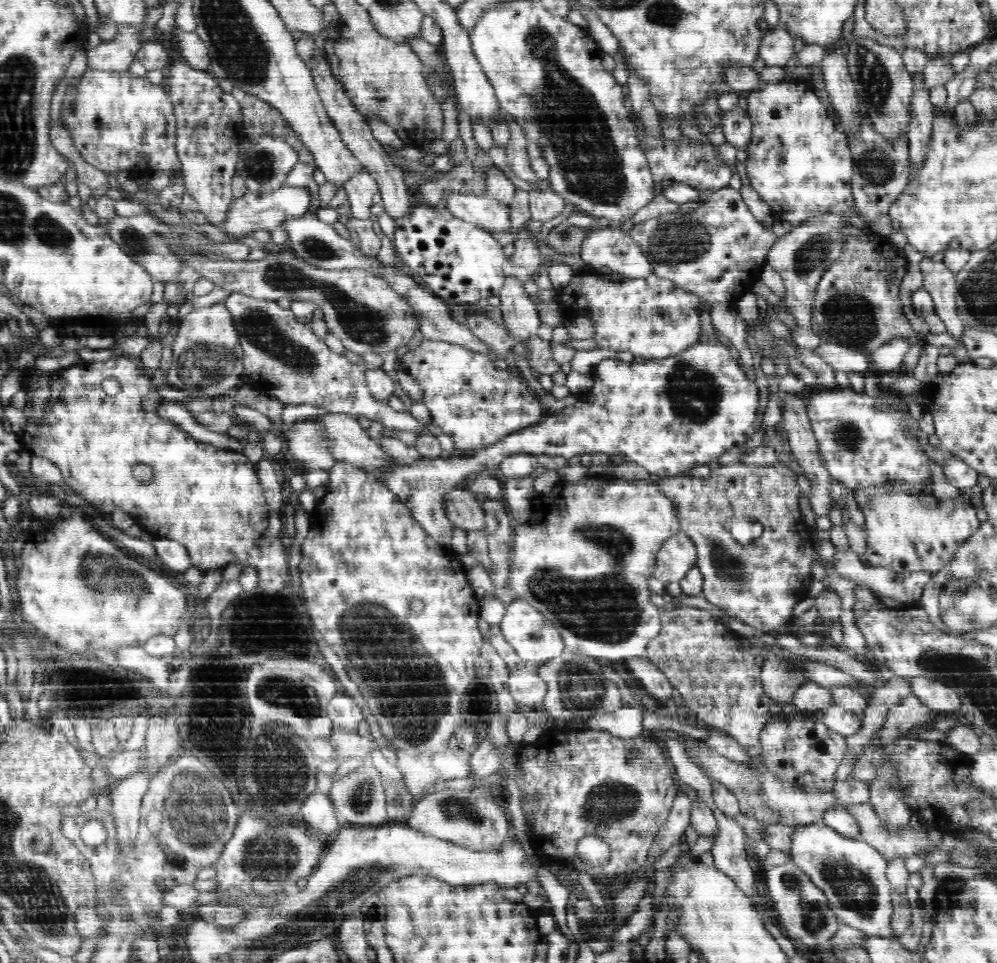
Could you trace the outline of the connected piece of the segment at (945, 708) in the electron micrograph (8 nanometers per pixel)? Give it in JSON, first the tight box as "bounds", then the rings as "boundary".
{"bounds":[908,677,961,715],"boundary":[[[908,677],[912,695],[918,697],[922,704],[944,715],[958,713],[961,698],[949,685],[923,677]]]}

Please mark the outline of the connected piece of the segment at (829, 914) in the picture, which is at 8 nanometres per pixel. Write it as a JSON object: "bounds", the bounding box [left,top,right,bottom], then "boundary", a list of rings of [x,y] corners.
{"bounds":[764,862,838,947],"boundary":[[[793,862],[773,866],[764,871],[768,894],[772,896],[774,908],[778,912],[777,919],[786,928],[788,939],[800,940],[810,947],[821,947],[830,942],[838,933],[838,917],[829,907],[826,895],[818,888],[808,875],[803,874]]]}

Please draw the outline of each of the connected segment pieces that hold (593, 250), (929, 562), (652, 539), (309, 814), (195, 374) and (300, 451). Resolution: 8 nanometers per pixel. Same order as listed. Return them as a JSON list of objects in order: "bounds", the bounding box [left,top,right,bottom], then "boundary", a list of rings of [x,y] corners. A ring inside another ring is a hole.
[{"bounds":[566,211,653,279],"boundary":[[[574,211],[570,214],[566,223],[576,226],[576,228],[586,229],[590,232],[589,236],[585,238],[581,245],[580,256],[584,262],[594,267],[607,266],[614,272],[626,275],[628,279],[636,279],[653,274],[652,264],[650,264],[648,258],[642,253],[640,246],[632,240],[631,234],[626,234],[621,228],[610,228],[610,226],[599,228],[599,226],[596,226],[596,224],[599,223],[599,219],[579,211]]]},{"bounds":[854,485,981,575],"boundary":[[[858,485],[854,490],[854,497],[860,510],[864,510],[865,516],[867,551],[864,562],[894,572],[920,572],[931,575],[940,571],[953,559],[958,548],[970,540],[981,526],[976,517],[976,510],[970,506],[970,498],[961,494],[955,499],[938,500],[935,496],[912,496],[902,490],[886,490],[881,485]]]},{"bounds":[509,476,679,663],"boundary":[[[604,476],[584,478],[576,484],[568,482],[566,496],[568,498],[554,496],[552,492],[542,494],[540,504],[536,502],[534,506],[534,516],[530,516],[524,526],[513,528],[509,584],[518,598],[537,608],[557,628],[566,640],[565,648],[574,654],[592,656],[592,659],[608,658],[608,663],[644,657],[649,642],[660,632],[660,612],[648,600],[646,578],[652,576],[661,546],[679,532],[678,511],[660,485],[644,479],[614,482]]]},{"bounds":[300,794,340,834],"boundary":[[[310,794],[302,804],[300,812],[301,821],[313,832],[326,832],[332,834],[338,830],[340,822],[334,816],[332,802],[324,794]]]},{"bounds":[167,304,243,398],"boundary":[[[224,304],[194,309],[180,321],[179,327],[174,342],[171,343],[173,353],[167,386],[178,390],[188,389],[192,398],[214,398],[228,394],[228,390],[232,392],[243,383],[243,352],[238,333],[234,329],[234,321]],[[194,388],[198,388],[200,392],[196,392]]]},{"bounds":[285,417,338,472],"boundary":[[[313,417],[296,421],[285,435],[289,457],[299,464],[302,472],[328,470],[338,461],[330,456],[323,424]]]}]

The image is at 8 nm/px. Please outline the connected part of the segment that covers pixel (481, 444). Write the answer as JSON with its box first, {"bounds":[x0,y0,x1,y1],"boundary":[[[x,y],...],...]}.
{"bounds":[402,341,546,450],"boundary":[[[450,341],[422,342],[414,354],[402,358],[402,368],[406,362],[408,374],[419,382],[423,390],[423,402],[431,414],[431,420],[442,432],[454,439],[458,450],[474,450],[490,447],[500,442],[505,436],[521,431],[530,425],[542,421],[546,415],[543,403],[535,391],[524,384],[516,373],[503,371],[492,363],[486,354],[474,352],[464,345],[452,344]]]}

